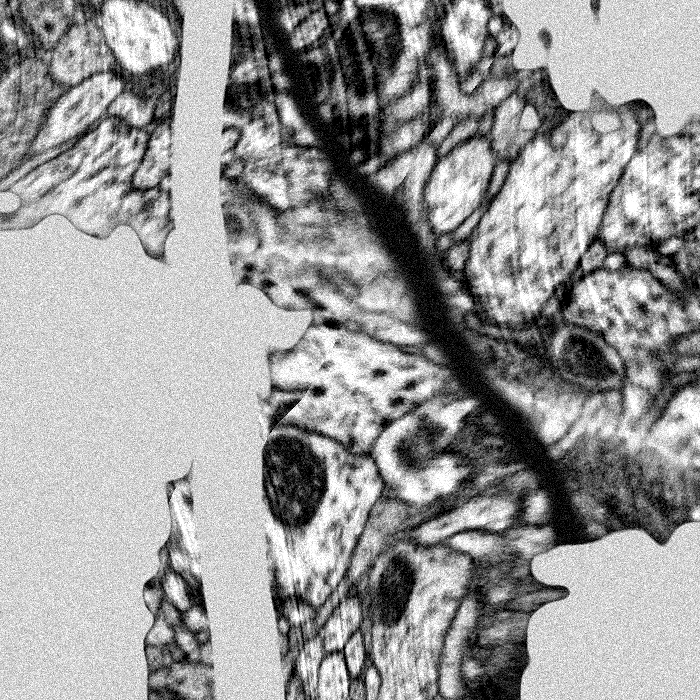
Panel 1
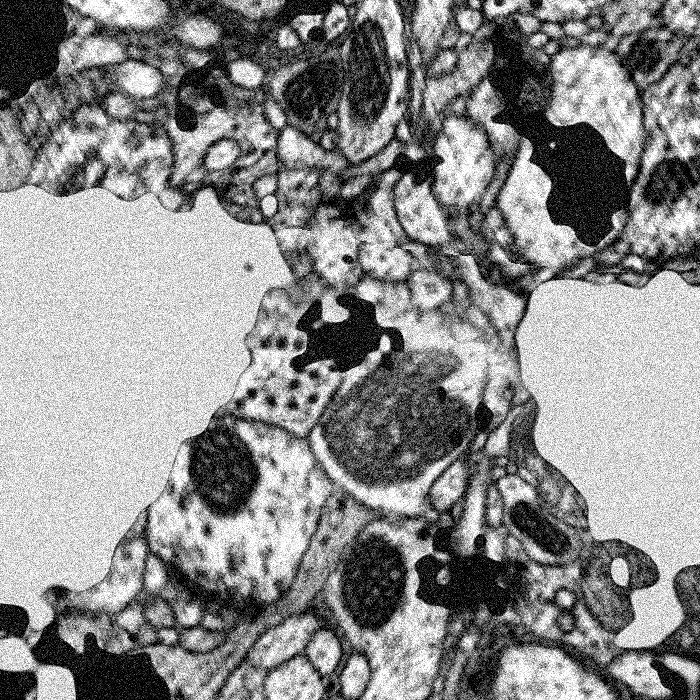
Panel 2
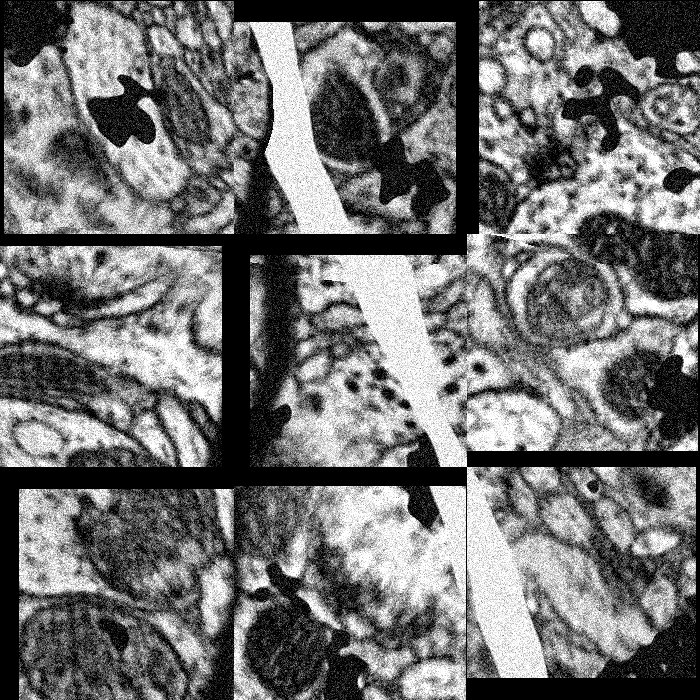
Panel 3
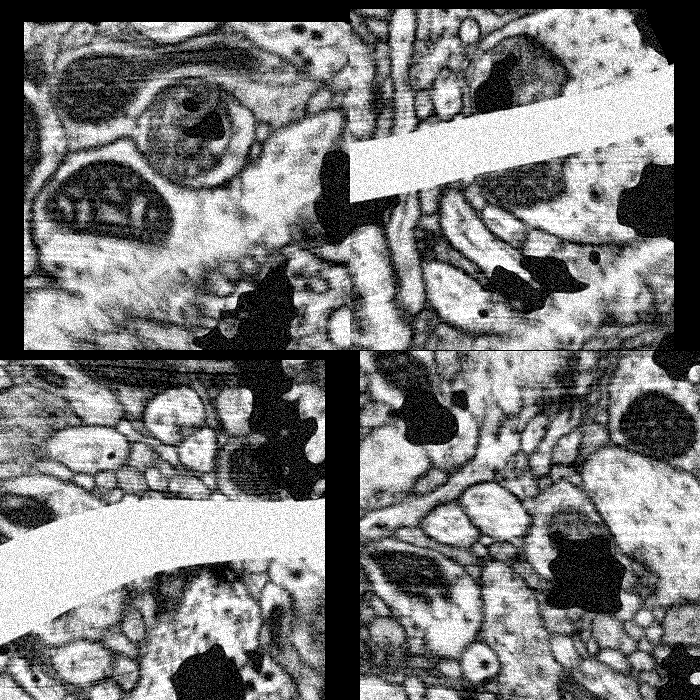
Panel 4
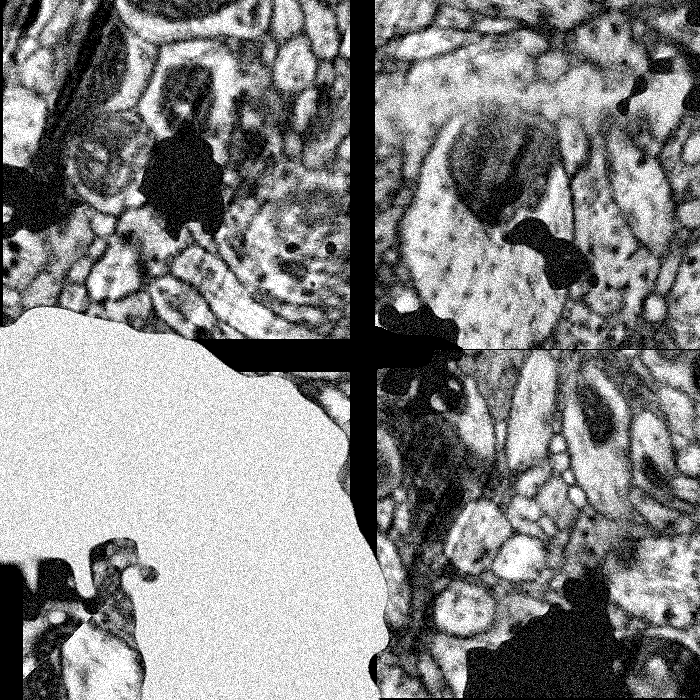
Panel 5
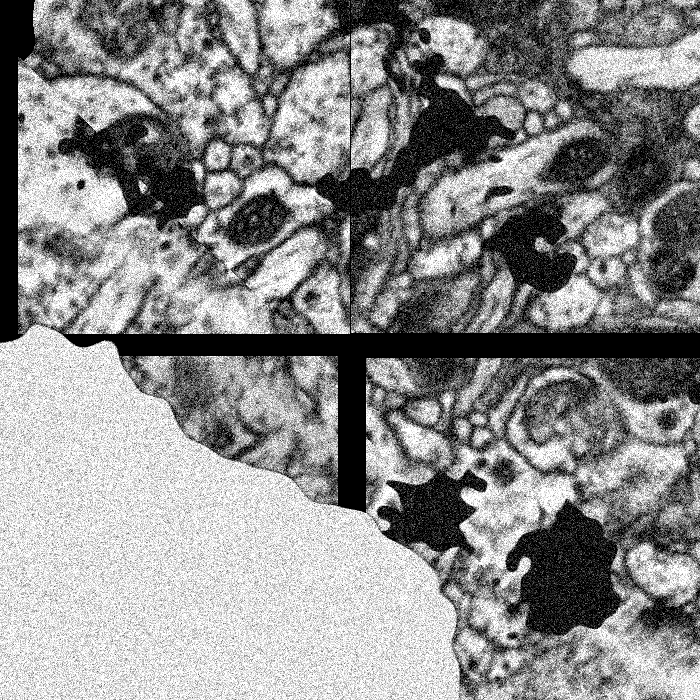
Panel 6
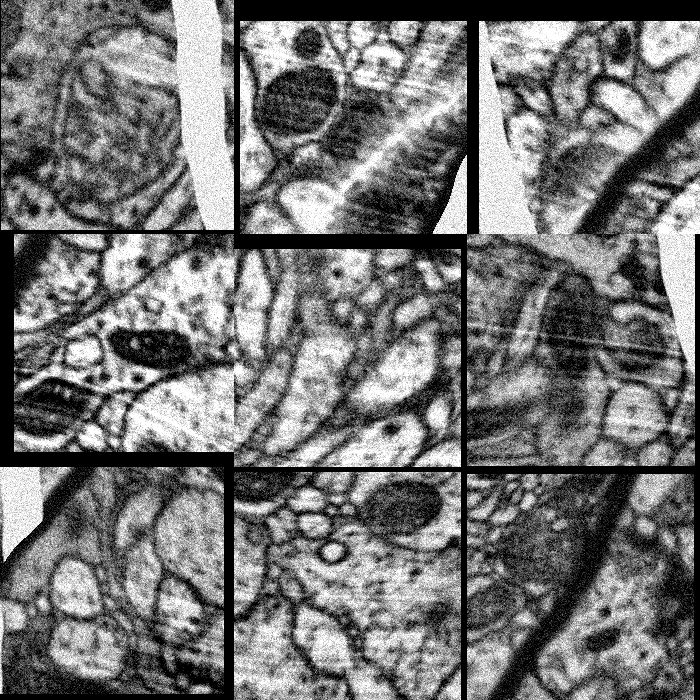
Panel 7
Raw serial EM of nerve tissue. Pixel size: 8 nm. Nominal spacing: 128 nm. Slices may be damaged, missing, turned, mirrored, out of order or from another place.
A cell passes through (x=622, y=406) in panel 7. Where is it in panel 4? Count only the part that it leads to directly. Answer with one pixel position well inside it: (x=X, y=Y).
(x=211, y=631)

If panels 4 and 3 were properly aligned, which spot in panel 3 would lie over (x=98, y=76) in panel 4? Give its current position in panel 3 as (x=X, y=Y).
(x=620, y=387)

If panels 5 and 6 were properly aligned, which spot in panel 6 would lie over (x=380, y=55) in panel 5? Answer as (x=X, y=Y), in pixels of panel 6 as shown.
(x=231, y=6)

